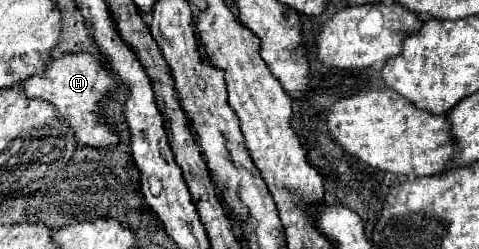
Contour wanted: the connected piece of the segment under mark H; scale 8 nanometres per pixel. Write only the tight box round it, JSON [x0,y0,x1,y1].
[18,53,118,147]

